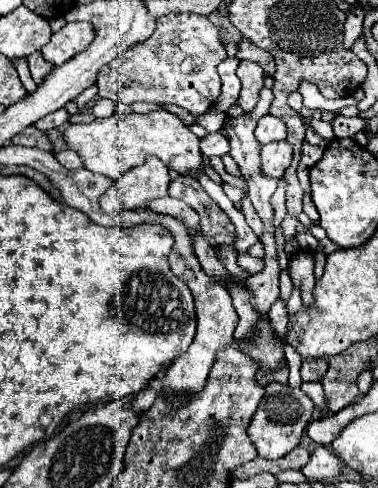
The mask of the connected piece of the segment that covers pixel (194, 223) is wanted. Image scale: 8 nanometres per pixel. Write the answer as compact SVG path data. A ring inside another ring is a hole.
M164 197L164 199L158 199L156 203L150 201L148 209L160 211L160 213L166 213L166 215L172 215L174 219L182 221L184 227L188 229L190 241L192 241L192 245L194 245L194 235L192 235L190 231L200 227L200 219L198 219L198 213L196 213L188 203L184 203L184 201L180 201L180 199L174 199L174 197Z

